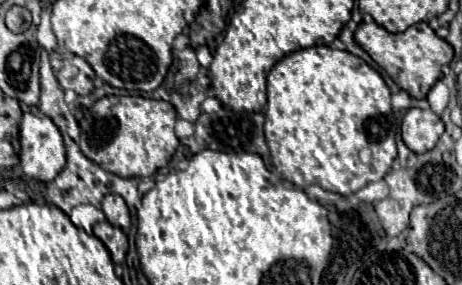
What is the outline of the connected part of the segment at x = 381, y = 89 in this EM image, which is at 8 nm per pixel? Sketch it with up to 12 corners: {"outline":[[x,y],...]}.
{"outline":[[328,46],[266,76],[274,168],[354,194],[396,158],[390,88]]}

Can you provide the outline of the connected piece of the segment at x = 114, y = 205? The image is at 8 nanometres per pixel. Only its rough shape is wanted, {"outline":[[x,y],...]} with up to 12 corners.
{"outline":[[116,194],[104,196],[102,212],[112,226],[130,228],[126,202]]}

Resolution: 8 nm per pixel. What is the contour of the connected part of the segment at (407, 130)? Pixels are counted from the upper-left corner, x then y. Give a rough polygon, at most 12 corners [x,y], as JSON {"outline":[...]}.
{"outline":[[410,108],[402,140],[416,152],[434,148],[444,132],[432,110]]}

